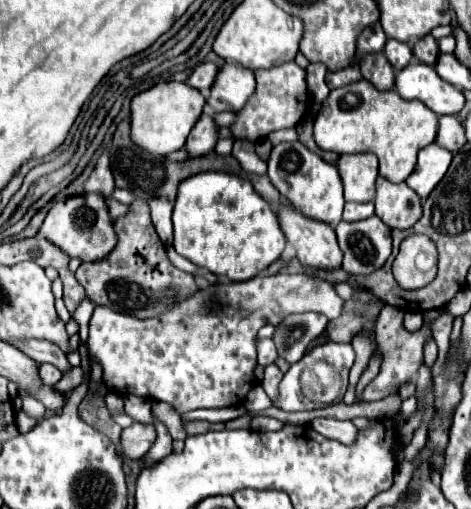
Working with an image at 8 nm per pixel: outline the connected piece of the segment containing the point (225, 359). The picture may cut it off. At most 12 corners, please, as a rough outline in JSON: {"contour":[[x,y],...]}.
{"contour":[[312,275],[216,283],[154,319],[94,307],[120,395],[242,405],[256,333],[342,313]]}

